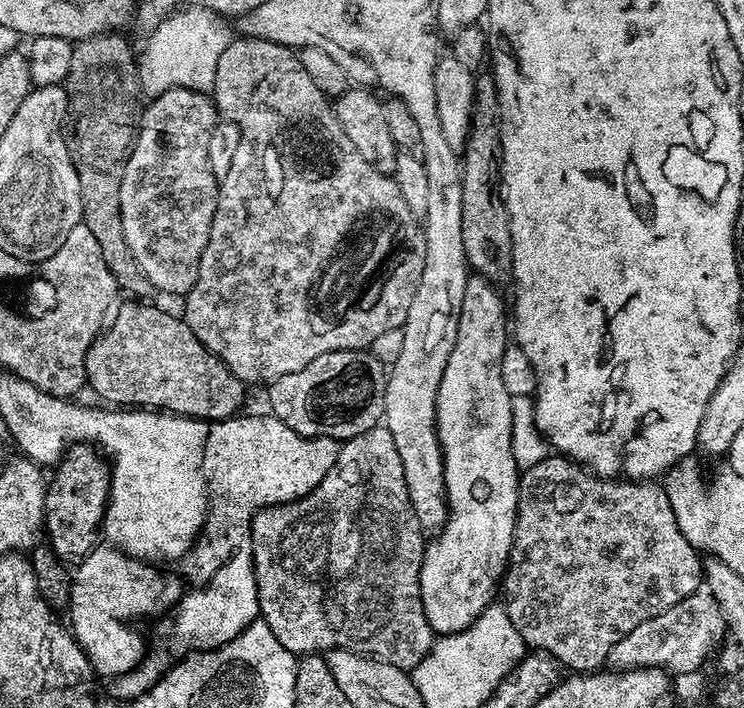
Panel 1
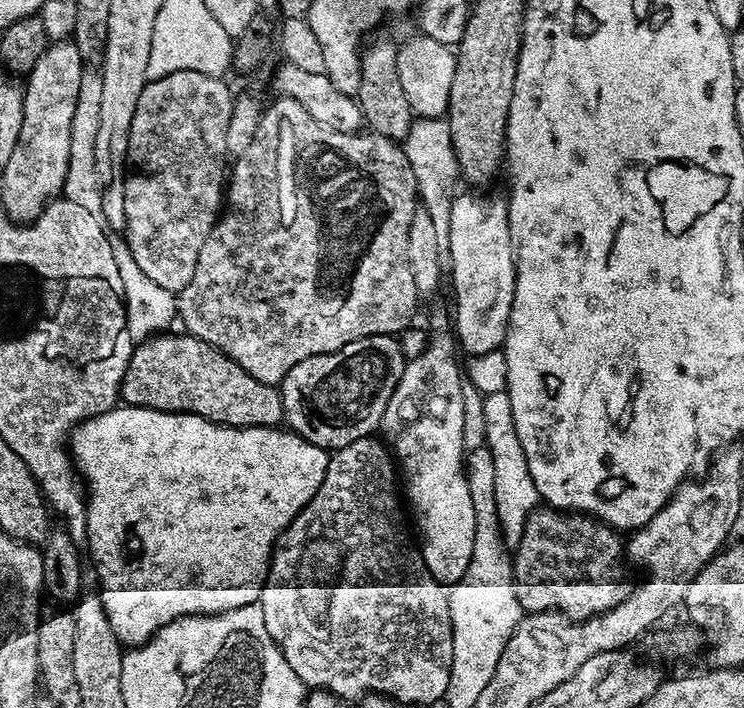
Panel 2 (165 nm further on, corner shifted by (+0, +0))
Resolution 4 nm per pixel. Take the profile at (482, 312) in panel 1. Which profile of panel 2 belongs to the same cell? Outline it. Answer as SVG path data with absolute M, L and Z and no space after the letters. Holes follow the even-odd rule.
M460 196L452 201L450 210L450 258L452 259L452 292L456 295L455 339L459 347L468 351L469 357L486 354L500 348L508 333L508 319L514 302L516 289L516 250L512 246L510 222L508 221L508 201L500 196Z

